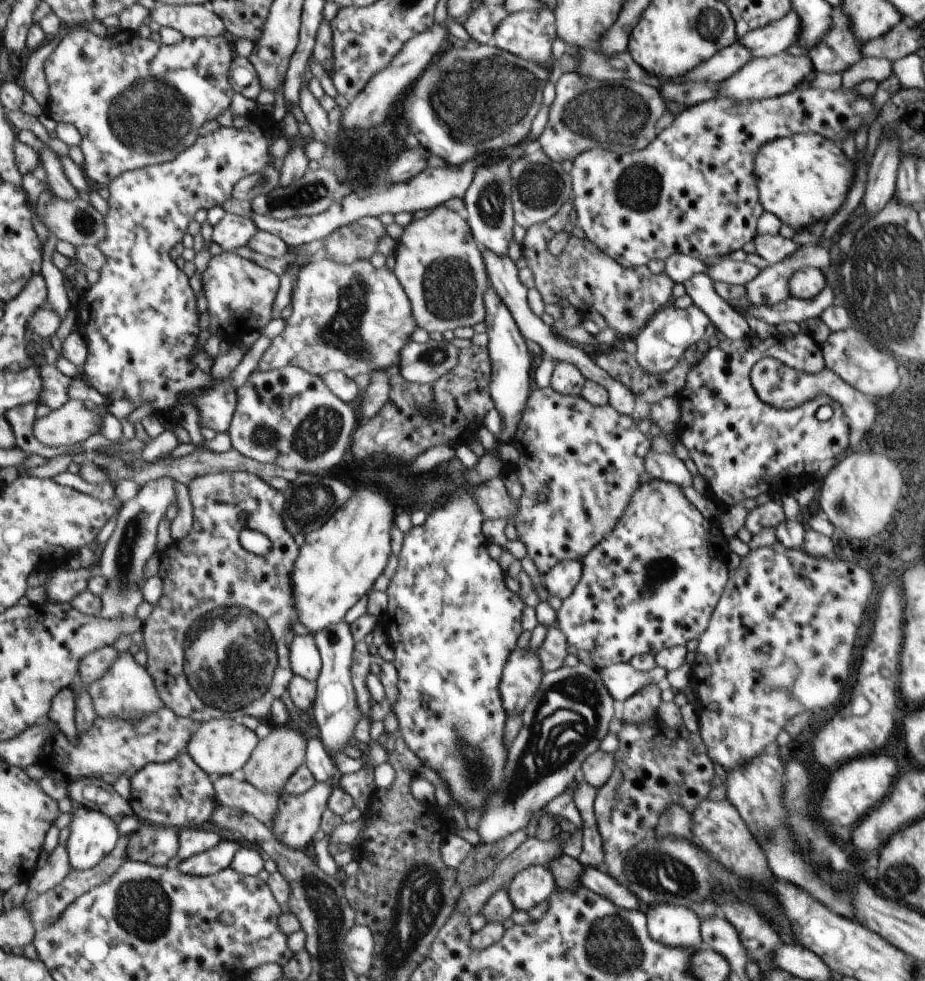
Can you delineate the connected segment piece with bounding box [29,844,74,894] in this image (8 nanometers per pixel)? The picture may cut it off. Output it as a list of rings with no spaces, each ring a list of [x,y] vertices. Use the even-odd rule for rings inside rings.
[[[61,844],[49,858],[44,868],[39,868],[35,876],[29,882],[29,890],[38,894],[48,894],[66,881],[73,872],[71,856],[67,844]]]

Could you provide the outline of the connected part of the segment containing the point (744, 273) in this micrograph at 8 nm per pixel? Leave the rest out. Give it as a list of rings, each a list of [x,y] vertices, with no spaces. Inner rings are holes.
[[[720,258],[716,264],[707,266],[706,274],[712,282],[745,286],[748,282],[755,281],[758,274],[756,266],[747,261],[736,262],[730,258]]]

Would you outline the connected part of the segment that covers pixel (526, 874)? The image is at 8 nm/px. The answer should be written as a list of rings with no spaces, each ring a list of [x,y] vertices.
[[[528,866],[520,870],[512,881],[506,885],[506,890],[515,910],[528,910],[540,905],[555,893],[556,880],[550,867]]]

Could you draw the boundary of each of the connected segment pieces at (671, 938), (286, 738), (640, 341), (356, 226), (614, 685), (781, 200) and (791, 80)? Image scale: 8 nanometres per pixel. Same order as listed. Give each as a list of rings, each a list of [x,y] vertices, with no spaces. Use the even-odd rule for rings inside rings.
[[[659,903],[644,908],[644,913],[648,916],[648,932],[656,942],[673,948],[701,948],[702,922],[690,908],[675,903]]]
[[[274,725],[274,730],[267,738],[260,740],[251,762],[243,769],[247,781],[262,792],[284,794],[290,778],[300,771],[308,760],[308,738],[301,730],[285,725]]]
[[[696,304],[684,309],[668,306],[668,309],[660,310],[660,313],[647,323],[647,329],[633,340],[637,348],[635,358],[648,374],[670,372],[678,364],[678,360],[682,359],[684,352],[710,332],[709,324],[708,316]]]
[[[363,217],[350,226],[344,226],[325,239],[322,255],[340,264],[356,264],[370,260],[376,250],[376,242],[386,234],[377,217]]]
[[[615,663],[600,669],[599,674],[608,692],[622,704],[650,684],[664,686],[668,671],[656,666],[648,672],[638,672],[629,663]]]
[[[814,133],[792,134],[785,138],[770,140],[756,152],[752,172],[755,174],[758,200],[764,212],[774,214],[782,225],[791,226],[797,232],[804,226],[810,228],[813,222],[817,223],[818,227],[828,222],[842,208],[846,194],[850,190],[850,182],[854,180],[854,164],[846,158],[842,148],[834,140]]]
[[[788,52],[766,58],[757,58],[744,64],[740,70],[728,76],[718,86],[716,98],[732,98],[738,102],[746,100],[764,100],[790,93],[797,89],[800,82],[812,74],[813,65],[808,55],[794,56]]]

